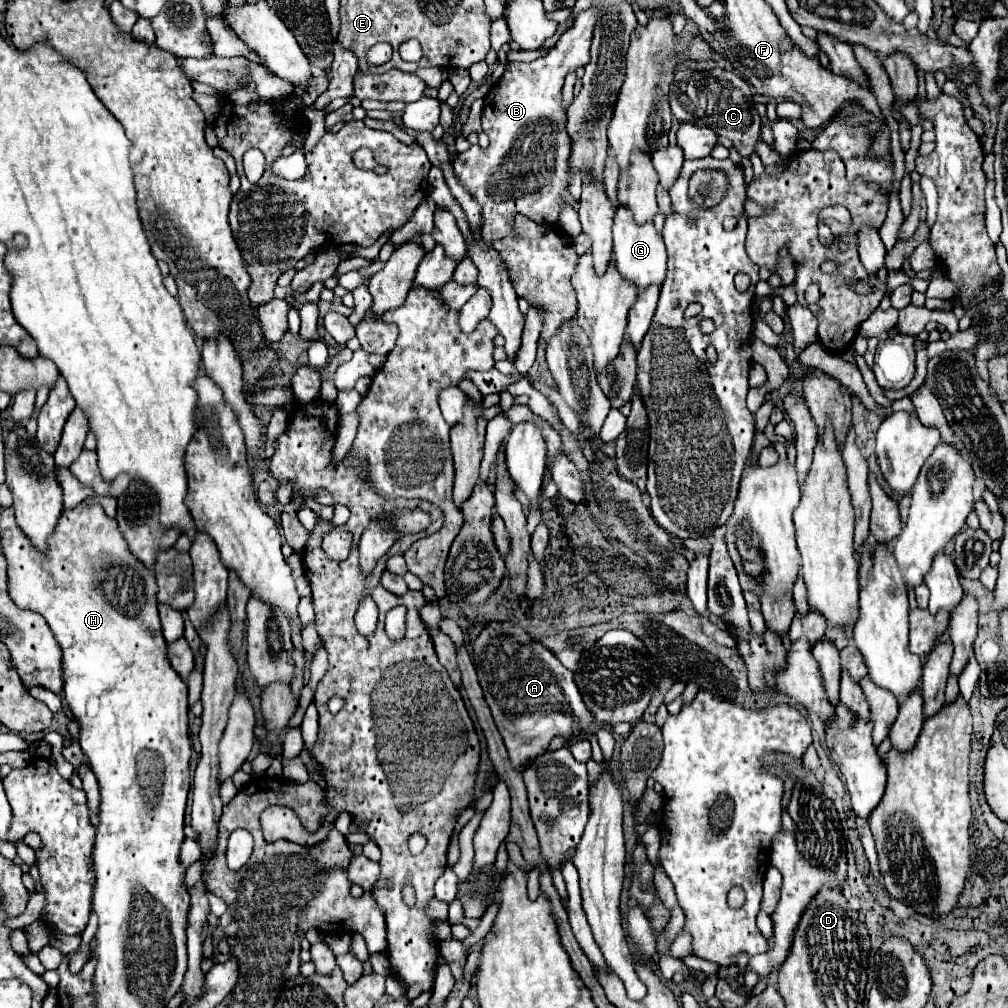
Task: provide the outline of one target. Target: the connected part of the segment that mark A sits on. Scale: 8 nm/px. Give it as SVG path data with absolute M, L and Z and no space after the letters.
M490 621L474 643L474 665L484 699L506 741L510 761L518 771L524 771L534 757L542 755L552 737L572 735L574 727L580 727L582 733L586 733L594 721L582 701L572 673L554 657L552 651L542 643L536 643L518 625Z

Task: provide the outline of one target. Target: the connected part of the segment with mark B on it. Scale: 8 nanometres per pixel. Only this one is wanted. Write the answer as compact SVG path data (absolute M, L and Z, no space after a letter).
M588 9L562 33L546 57L532 63L510 63L502 79L484 97L482 131L490 137L490 145L486 149L472 145L454 157L456 177L468 187L484 211L482 229L488 243L504 237L506 221L516 213L536 223L556 225L562 205L578 207L578 201L568 193L572 139L566 131L568 117L562 109L562 85L568 71L589 63L594 23L596 11Z

